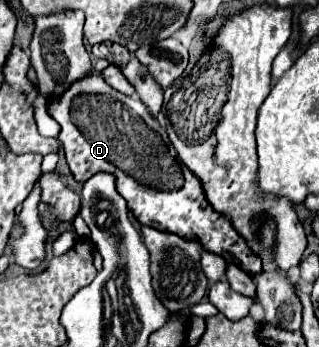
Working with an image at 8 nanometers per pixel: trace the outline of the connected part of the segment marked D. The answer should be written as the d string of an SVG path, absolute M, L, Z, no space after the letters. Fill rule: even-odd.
M94 71L86 79L76 81L58 101L52 101L48 113L62 127L58 139L64 145L66 161L76 181L84 183L98 171L112 173L116 175L118 193L142 225L184 235L184 239L198 241L206 251L216 255L222 251L228 263L236 263L252 277L262 271L260 257L248 247L234 225L222 213L214 211L200 181L180 163L166 129L148 113L142 101L118 93ZM166 175L182 175L182 185L168 187Z

